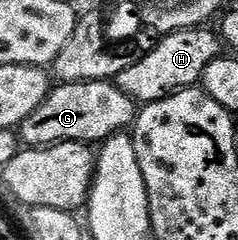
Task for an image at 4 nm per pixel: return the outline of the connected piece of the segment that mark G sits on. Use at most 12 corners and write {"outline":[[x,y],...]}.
{"outline":[[115,82],[60,83],[22,121],[25,148],[103,144],[138,105]]}

